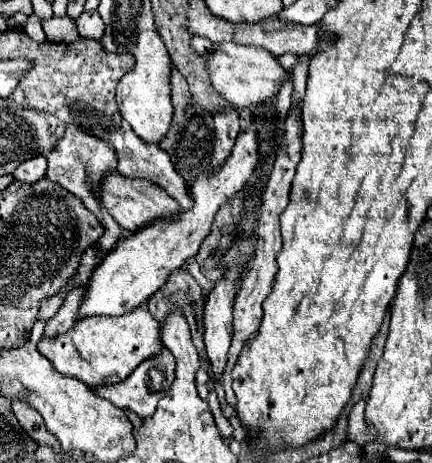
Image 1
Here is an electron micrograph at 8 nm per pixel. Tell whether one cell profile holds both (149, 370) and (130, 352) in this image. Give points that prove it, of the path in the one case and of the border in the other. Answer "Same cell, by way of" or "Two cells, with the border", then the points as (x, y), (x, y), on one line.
Two cells, with the border (92, 389), (100, 385), (121, 383), (132, 374), (132, 371), (140, 363), (152, 357), (157, 357), (162, 352), (163, 346)

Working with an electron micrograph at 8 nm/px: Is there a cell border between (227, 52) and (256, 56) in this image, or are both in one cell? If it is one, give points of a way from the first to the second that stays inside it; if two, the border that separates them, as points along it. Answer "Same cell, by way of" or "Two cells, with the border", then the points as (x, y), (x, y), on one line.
Same cell, by way of (241, 53)

